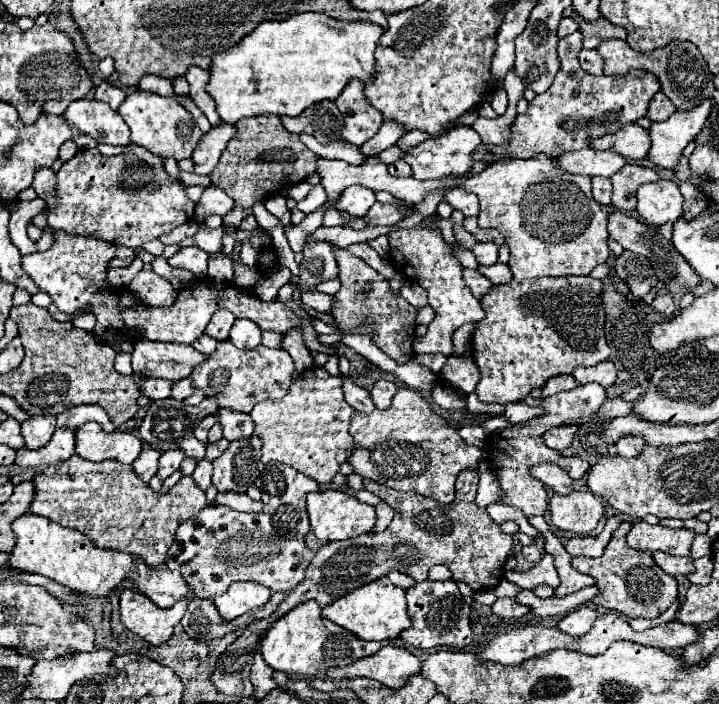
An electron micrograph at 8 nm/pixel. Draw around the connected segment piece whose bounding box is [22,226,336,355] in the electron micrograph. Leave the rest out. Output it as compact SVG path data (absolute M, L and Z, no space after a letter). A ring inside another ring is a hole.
M47 226L54 235L54 243L50 249L44 253L34 253L26 255L22 259L22 269L32 277L32 281L40 287L40 291L46 291L54 305L62 313L76 313L84 307L90 307L90 313L96 315L96 327L94 336L101 342L106 341L106 331L112 327L118 333L130 333L136 331L138 337L150 339L150 341L162 341L162 343L194 343L206 329L210 317L218 309L228 309L236 317L246 317L254 321L262 331L276 331L286 335L290 329L300 327L304 345L312 353L326 353L326 355L336 355L336 349L332 345L320 343L318 333L314 331L308 317L298 317L288 305L284 305L280 299L274 301L262 301L258 295L246 291L246 289L236 289L236 285L220 285L210 279L196 279L192 287L180 289L176 303L170 307L150 307L132 297L132 293L126 287L112 287L106 281L108 273L108 263L114 259L114 245L94 237L94 235L72 235L66 231L56 231Z

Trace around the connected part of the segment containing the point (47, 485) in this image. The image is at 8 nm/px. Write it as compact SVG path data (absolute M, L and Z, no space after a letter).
M72 455L66 459L60 467L48 467L44 473L38 473L34 477L36 495L34 503L30 505L30 511L42 517L48 517L62 527L70 527L86 535L98 549L110 549L110 551L124 551L128 555L140 557L148 567L160 567L166 561L168 549L174 541L174 533L186 519L200 513L208 501L204 491L194 483L192 477L182 477L174 489L166 495L158 495L150 489L148 483L138 479L134 475L132 467L122 467L122 463L106 461L106 463L90 463L86 459L80 459L78 455Z

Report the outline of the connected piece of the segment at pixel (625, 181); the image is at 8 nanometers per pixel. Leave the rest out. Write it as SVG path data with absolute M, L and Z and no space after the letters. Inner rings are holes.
M626 165L618 175L612 177L612 207L620 211L634 211L636 209L636 189L642 183L658 181L660 175L654 169L640 167L640 165Z

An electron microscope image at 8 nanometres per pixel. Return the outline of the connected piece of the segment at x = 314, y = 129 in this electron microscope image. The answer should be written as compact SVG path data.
M334 101L314 103L298 117L280 117L280 121L290 133L310 133L320 143L338 141L344 123L342 113L334 105Z

